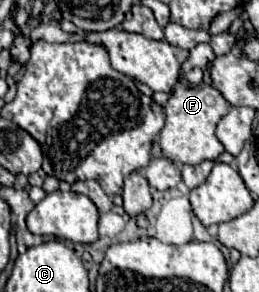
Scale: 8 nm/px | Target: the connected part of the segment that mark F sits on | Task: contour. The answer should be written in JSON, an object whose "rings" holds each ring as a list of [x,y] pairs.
{"rings":[[[180,78],[176,82],[168,102],[164,104],[166,126],[158,138],[162,156],[166,156],[168,160],[172,160],[176,164],[190,164],[190,166],[196,166],[204,160],[216,162],[218,156],[224,152],[224,146],[216,138],[214,130],[216,130],[218,120],[222,116],[226,116],[228,110],[230,110],[230,104],[224,100],[224,96],[214,86],[204,84],[204,82],[190,84],[184,78]]]}

